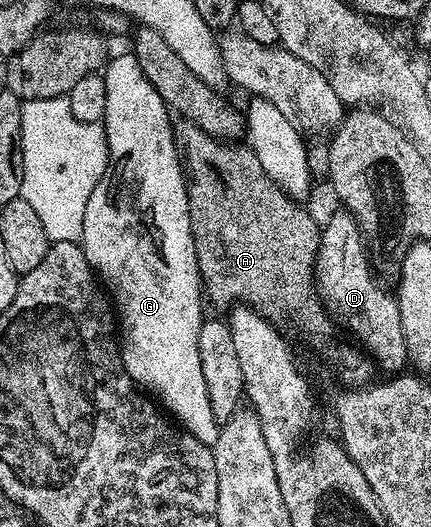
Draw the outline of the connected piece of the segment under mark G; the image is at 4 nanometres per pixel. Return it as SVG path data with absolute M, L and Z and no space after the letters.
M127 51L127 53L123 53L120 57L115 57L110 61L111 58L106 62L101 73L105 83L105 115L101 124L107 136L107 169L101 175L97 187L93 187L93 195L89 195L89 203L85 203L85 223L83 224L83 239L81 242L83 254L88 263L91 264L91 270L95 272L95 276L101 282L102 288L106 290L110 300L113 302L113 309L117 314L117 325L121 330L123 365L126 367L128 375L135 380L135 384L139 386L140 390L150 394L186 432L193 434L197 439L201 439L201 443L214 447L219 438L221 425L220 422L216 421L212 408L209 407L209 391L205 391L205 377L201 375L201 355L197 351L197 335L201 335L201 327L205 320L205 314L203 314L205 294L203 280L199 278L195 240L191 230L189 181L185 176L181 151L175 146L173 117L166 103L161 99L159 92L153 87L153 83L145 75L145 71L141 71L141 63L137 63L134 52Z

